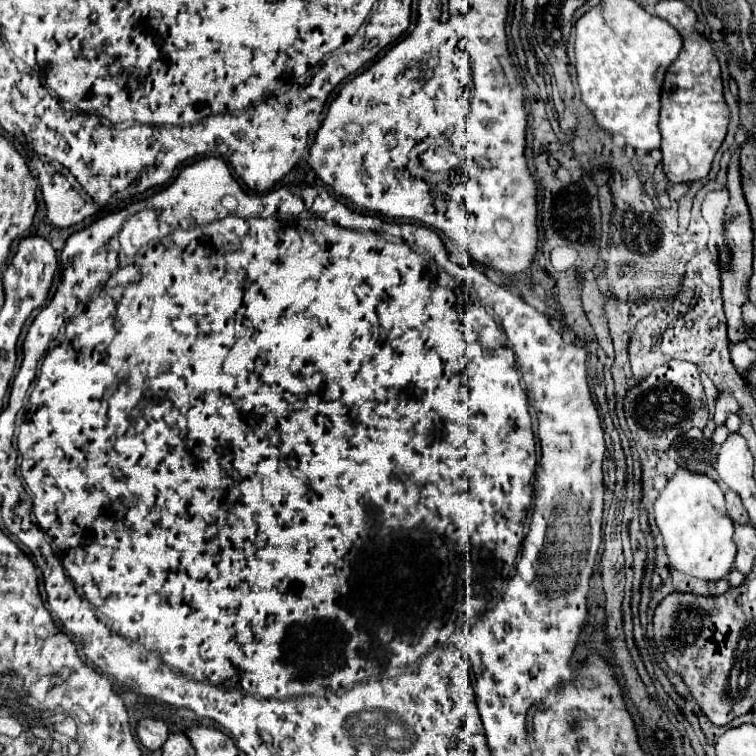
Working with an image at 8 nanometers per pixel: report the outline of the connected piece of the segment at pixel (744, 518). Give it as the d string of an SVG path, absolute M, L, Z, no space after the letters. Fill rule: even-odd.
M727 491L727 493L725 493L725 499L727 499L727 511L729 511L731 519L733 519L735 523L749 523L749 513L747 513L747 509L743 507L741 497L739 497L735 491Z

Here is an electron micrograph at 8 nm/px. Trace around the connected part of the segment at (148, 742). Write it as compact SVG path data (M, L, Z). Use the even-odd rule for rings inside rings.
M141 719L137 723L137 737L141 741L143 747L147 747L149 751L159 751L161 745L167 741L169 737L169 729L163 721L159 719Z

